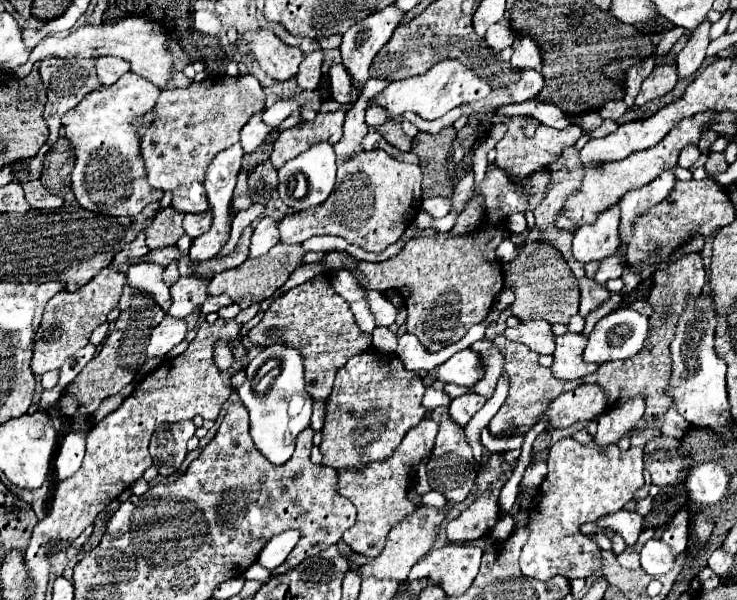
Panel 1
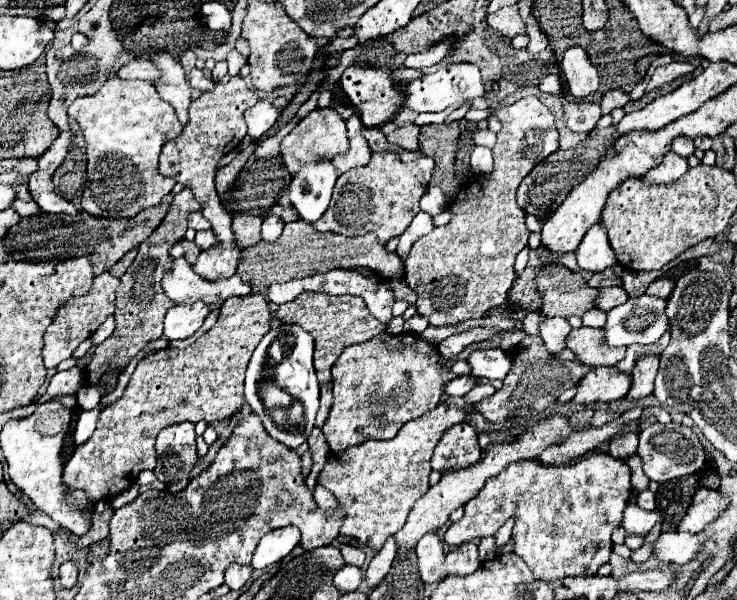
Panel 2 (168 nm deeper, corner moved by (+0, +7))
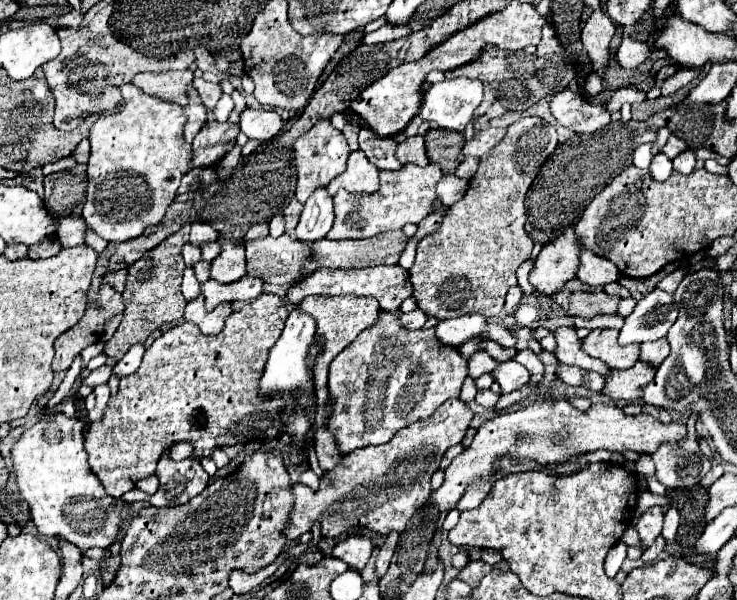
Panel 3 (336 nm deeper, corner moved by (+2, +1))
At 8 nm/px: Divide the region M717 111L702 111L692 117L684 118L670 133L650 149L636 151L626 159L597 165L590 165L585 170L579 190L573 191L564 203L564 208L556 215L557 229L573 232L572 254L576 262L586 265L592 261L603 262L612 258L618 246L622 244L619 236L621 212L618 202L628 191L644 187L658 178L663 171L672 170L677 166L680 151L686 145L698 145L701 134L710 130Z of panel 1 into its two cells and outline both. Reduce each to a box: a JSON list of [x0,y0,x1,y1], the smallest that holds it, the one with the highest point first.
[[555,111,717,232],[572,204,622,265]]

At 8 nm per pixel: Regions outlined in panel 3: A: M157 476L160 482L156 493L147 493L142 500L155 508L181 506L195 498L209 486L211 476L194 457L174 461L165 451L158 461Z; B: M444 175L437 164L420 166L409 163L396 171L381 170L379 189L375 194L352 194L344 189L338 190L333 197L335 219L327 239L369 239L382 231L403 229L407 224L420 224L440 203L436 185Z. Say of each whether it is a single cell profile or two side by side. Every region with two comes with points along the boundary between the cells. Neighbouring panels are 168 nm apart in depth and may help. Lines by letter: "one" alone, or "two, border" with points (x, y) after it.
A: one
B: one

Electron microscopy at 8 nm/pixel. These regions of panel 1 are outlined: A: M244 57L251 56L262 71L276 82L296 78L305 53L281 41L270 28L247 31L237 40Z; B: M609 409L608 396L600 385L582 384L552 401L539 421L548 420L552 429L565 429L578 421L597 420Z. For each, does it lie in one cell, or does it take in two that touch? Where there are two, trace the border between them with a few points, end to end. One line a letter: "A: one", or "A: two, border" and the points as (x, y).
A: one
B: one

